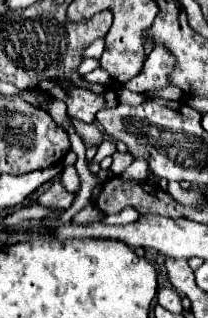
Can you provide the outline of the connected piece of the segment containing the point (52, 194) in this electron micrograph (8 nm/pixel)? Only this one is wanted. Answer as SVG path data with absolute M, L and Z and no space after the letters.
M55 180L37 200L37 204L45 208L55 208L55 210L67 210L73 202L73 194L69 194L59 180Z

